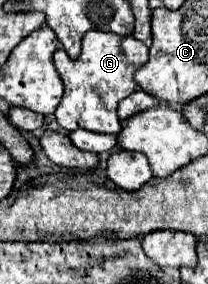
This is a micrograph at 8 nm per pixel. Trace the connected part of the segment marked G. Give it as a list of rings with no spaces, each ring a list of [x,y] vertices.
[[[87,31],[83,35],[83,49],[77,59],[71,59],[65,49],[53,55],[55,69],[63,81],[63,97],[57,105],[55,119],[67,129],[87,129],[95,133],[119,133],[121,121],[117,117],[117,103],[137,89],[133,73],[149,59],[145,43],[135,37],[121,37],[103,31]]]

